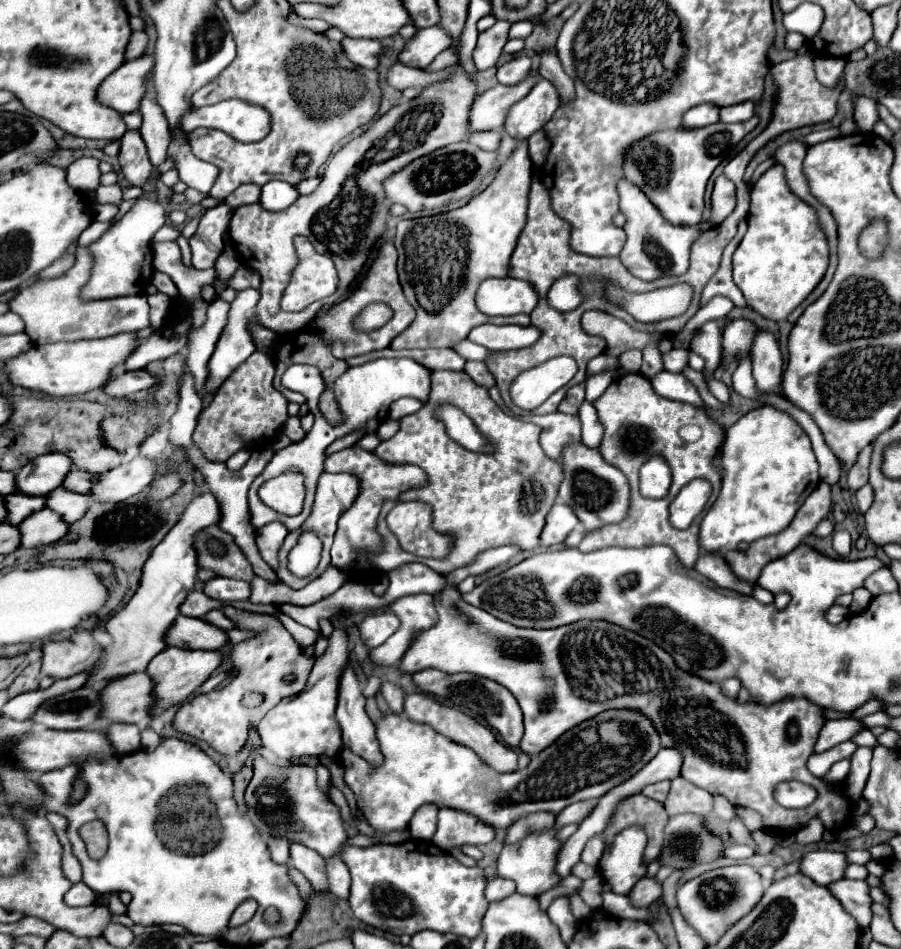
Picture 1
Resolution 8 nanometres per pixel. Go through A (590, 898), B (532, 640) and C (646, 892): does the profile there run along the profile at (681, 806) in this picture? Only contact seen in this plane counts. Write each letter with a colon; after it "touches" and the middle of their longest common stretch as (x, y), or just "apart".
A: apart
B: touches (695, 784)
C: apart

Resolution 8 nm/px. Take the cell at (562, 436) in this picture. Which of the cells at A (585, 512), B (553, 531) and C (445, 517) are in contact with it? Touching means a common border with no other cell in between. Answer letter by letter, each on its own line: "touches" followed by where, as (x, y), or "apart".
A: touches (565, 447)
B: apart
C: touches (540, 444)

